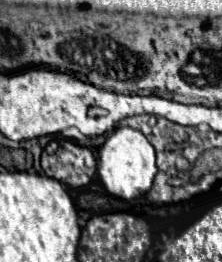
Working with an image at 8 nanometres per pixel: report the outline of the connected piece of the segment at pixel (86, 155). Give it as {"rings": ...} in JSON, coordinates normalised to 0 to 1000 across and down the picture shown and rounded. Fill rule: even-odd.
{"rings":[[[288,527],[279,534],[234,534],[189,580],[189,649],[207,656],[207,672],[252,679],[261,695],[279,695],[315,718],[360,718],[360,710],[405,702],[414,672],[432,664],[432,603],[423,603],[405,565],[351,557],[324,534],[288,534]]]}

